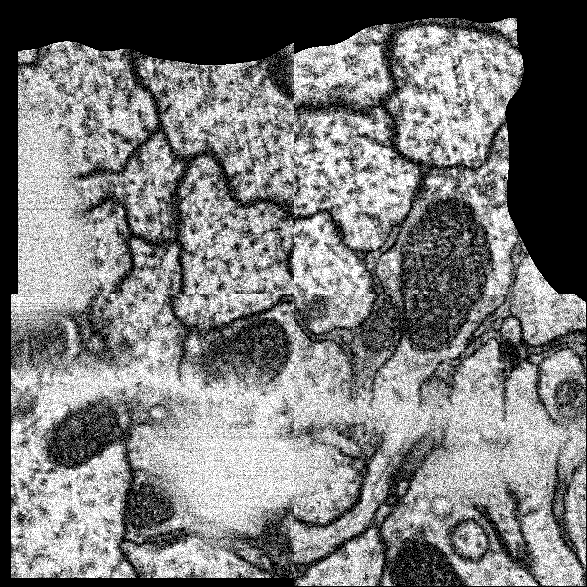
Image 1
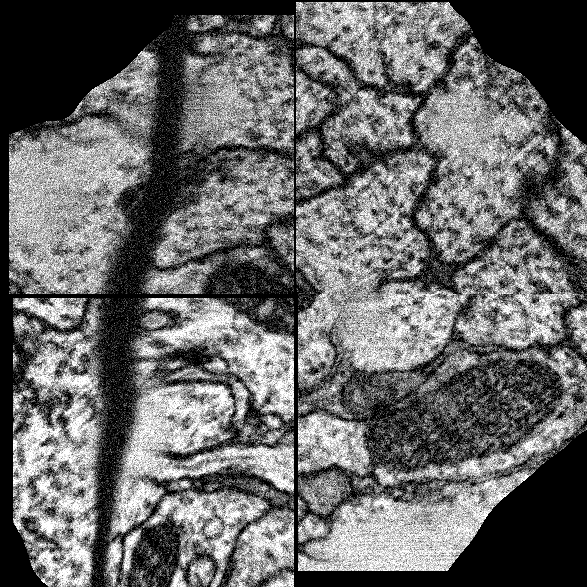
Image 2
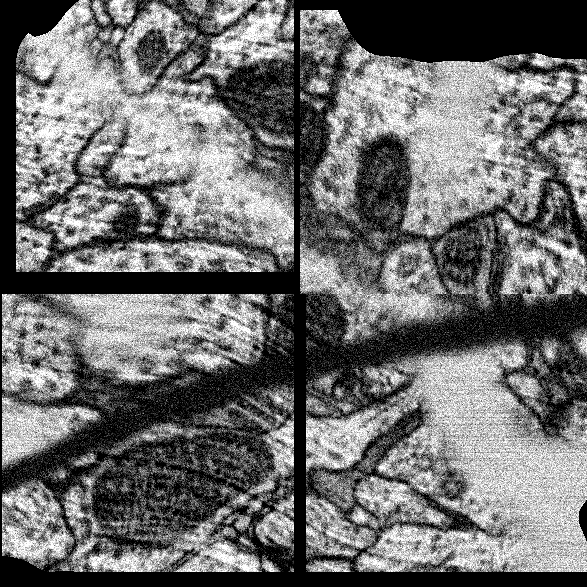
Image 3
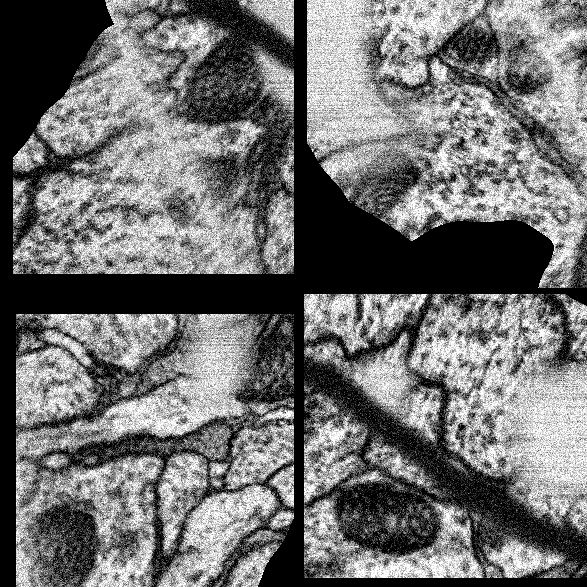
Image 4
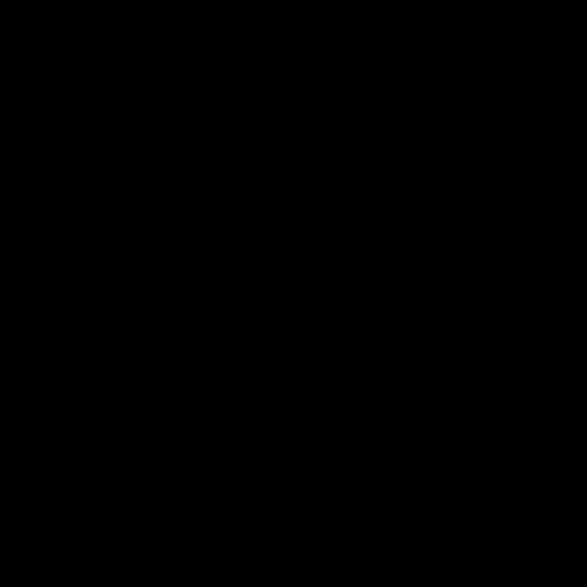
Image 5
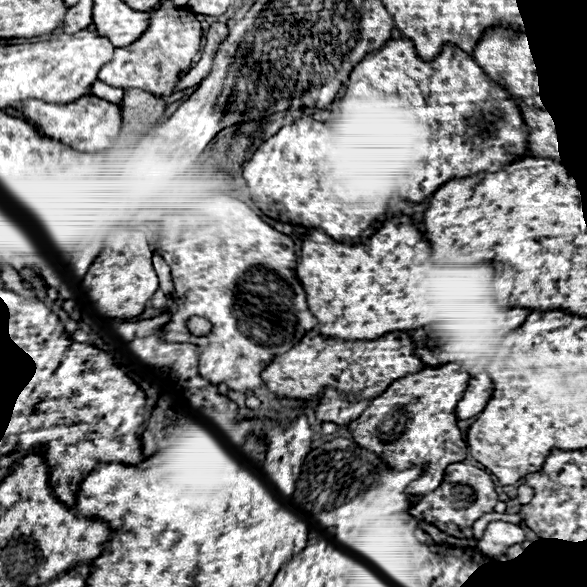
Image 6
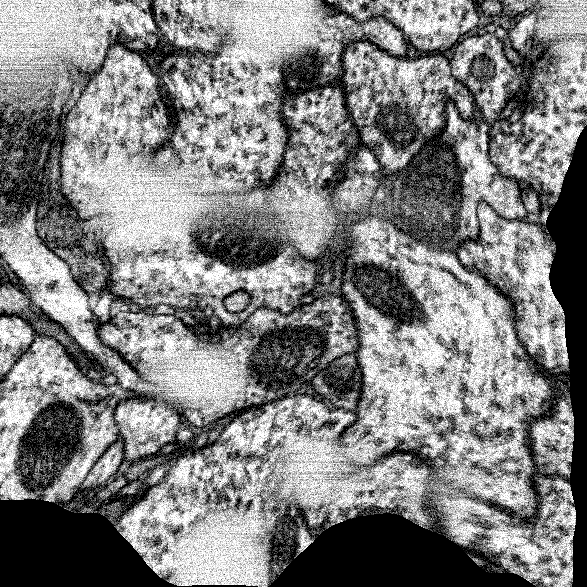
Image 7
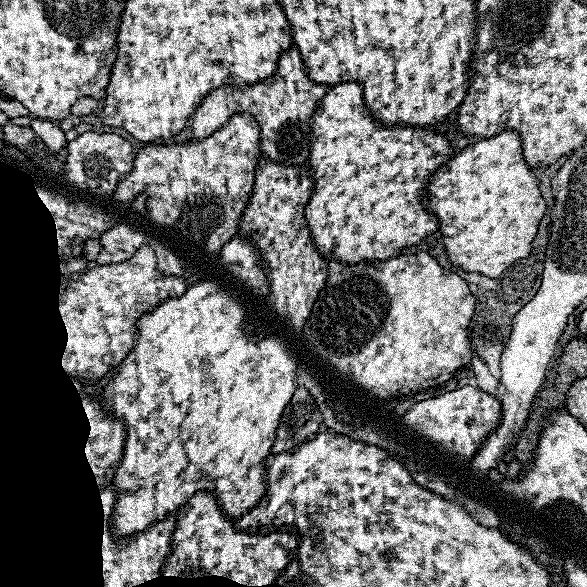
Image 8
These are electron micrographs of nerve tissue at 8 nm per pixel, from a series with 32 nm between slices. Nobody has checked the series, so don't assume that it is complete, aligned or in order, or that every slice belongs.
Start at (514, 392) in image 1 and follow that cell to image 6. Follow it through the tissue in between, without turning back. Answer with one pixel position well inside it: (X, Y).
(121, 24)

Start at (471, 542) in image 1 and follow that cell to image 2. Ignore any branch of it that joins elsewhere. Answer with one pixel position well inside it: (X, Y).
(200, 572)

